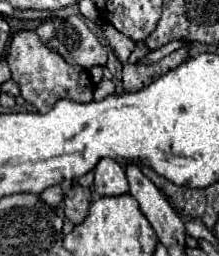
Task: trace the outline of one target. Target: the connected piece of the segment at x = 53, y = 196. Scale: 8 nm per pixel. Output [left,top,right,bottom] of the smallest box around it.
[41,185,63,207]

